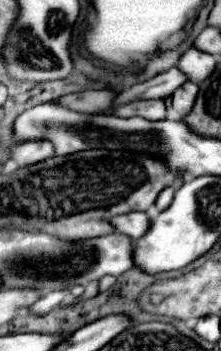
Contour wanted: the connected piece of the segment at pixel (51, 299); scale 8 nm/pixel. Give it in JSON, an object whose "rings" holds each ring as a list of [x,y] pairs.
{"rings":[[[52,291],[52,293],[40,297],[40,299],[30,307],[30,313],[38,315],[38,317],[40,317],[40,315],[48,315],[54,307],[58,307],[58,303],[62,303],[62,301],[68,297],[68,293],[70,293],[70,291]]]}

